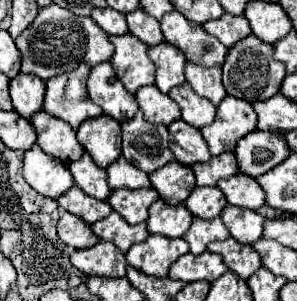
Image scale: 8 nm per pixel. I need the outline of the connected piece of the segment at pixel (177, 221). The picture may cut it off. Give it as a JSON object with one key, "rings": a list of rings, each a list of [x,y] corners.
{"rings":[[[157,199],[149,209],[147,227],[149,233],[159,233],[165,237],[183,237],[193,221],[193,215],[185,207],[185,203],[167,205],[163,199]]]}

